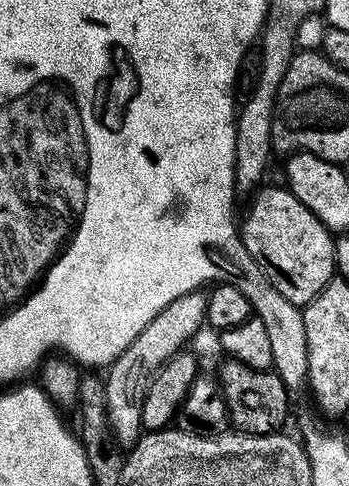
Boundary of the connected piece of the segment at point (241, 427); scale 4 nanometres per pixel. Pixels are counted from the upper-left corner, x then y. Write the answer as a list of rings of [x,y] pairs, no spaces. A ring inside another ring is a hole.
[[[226,359],[219,375],[221,396],[229,409],[229,423],[238,432],[252,436],[268,436],[276,433],[277,428],[289,416],[291,393],[285,383],[272,370],[252,368],[238,360]]]

